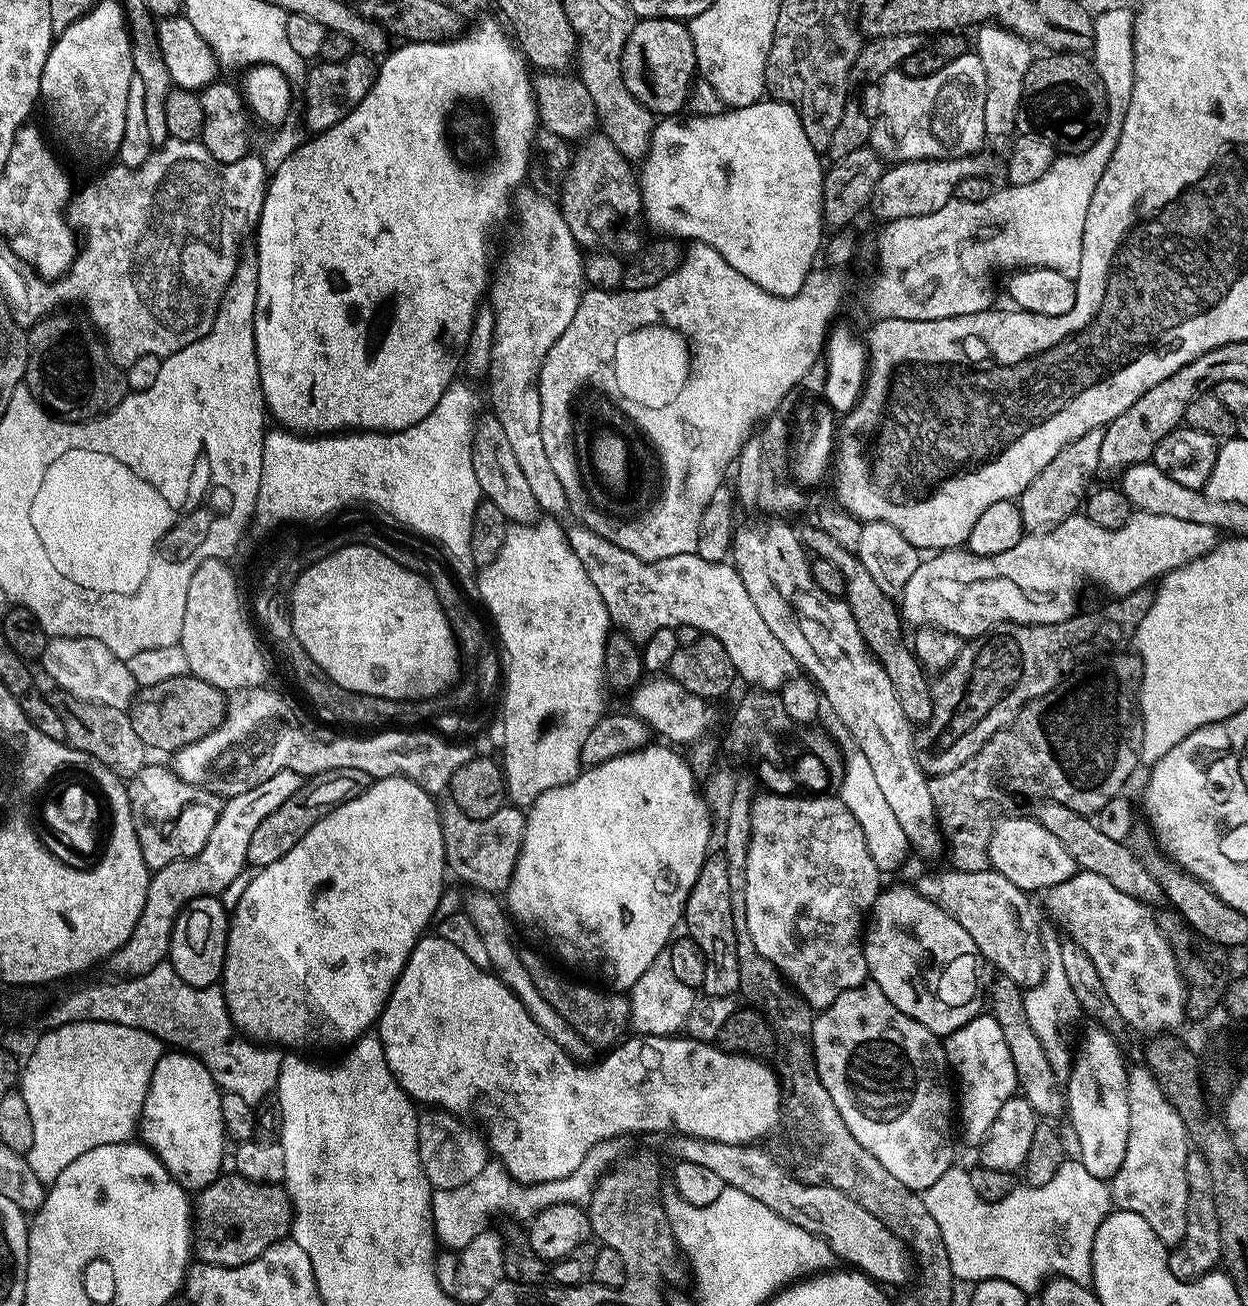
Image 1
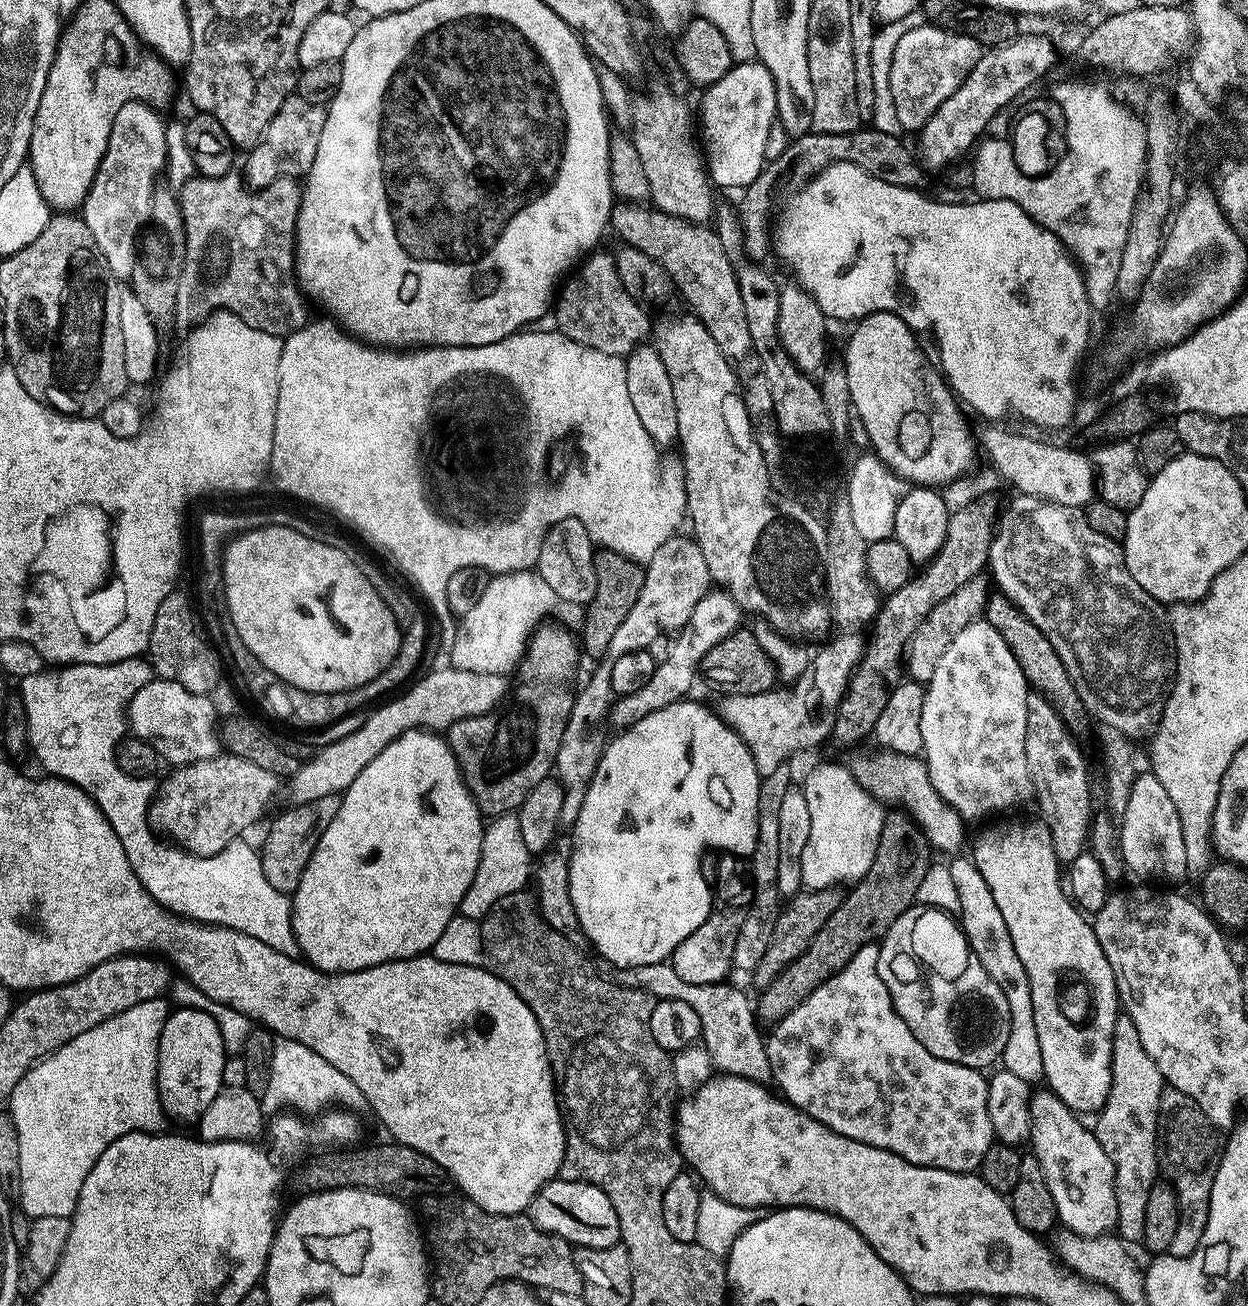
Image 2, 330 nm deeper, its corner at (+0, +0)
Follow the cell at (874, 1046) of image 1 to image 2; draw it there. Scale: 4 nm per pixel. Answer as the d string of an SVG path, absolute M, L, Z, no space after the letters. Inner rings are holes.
M875 943L863 944L858 950L858 954L854 954L850 958L850 962L846 962L842 971L836 972L829 980L822 982L822 986L818 986L798 1007L790 1010L790 1014L786 1014L786 1018L782 1018L774 1025L769 1031L772 1033L767 1033L768 1057L775 1087L778 1089L779 1095L783 1096L788 1103L795 1108L801 1108L807 1116L812 1116L830 1130L834 1130L846 1138L854 1138L858 1142L866 1142L870 1146L878 1146L882 1150L890 1150L894 1154L906 1158L906 1162L918 1166L950 1170L951 1172L975 1173L979 1169L986 1150L994 1142L992 1123L988 1113L988 1080L984 1076L985 1073L970 1066L962 1066L958 1062L946 1062L942 1058L930 1054L930 1050L926 1050L926 1046L922 1046L922 1042L918 1042L918 1038L914 1038L910 1026L906 1026L906 1022L902 1022L902 1018L896 1013L888 988L878 974L879 953L879 947Z

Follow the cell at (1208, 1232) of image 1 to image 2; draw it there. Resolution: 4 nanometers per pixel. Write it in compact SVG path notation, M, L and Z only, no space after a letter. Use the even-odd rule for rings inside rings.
M1168 1086L1160 1096L1158 1110L1158 1144L1163 1155L1159 1157L1158 1168L1161 1173L1169 1172L1171 1183L1174 1185L1177 1206L1180 1210L1177 1229L1173 1241L1166 1251L1170 1256L1188 1256L1202 1242L1202 1230L1206 1230L1208 1221L1208 1200L1212 1197L1211 1174L1216 1170L1218 1153L1222 1148L1221 1137L1216 1125L1209 1122L1206 1114L1186 1094ZM1164 1152L1168 1156L1164 1156ZM1173 1155L1173 1156L1172 1156ZM1205 1172L1205 1176L1203 1176Z

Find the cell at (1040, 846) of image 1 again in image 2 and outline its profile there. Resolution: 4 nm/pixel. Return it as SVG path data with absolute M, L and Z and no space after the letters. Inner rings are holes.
M878 752L874 757L860 756L850 764L855 780L881 803L899 806L922 828L924 836L937 851L956 851L964 840L965 821L949 806L930 782L928 766L918 756L899 752Z

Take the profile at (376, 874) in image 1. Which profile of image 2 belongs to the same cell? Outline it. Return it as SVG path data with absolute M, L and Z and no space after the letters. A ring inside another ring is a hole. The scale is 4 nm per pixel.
M413 730L403 736L399 736L393 744L386 746L386 750L382 754L378 754L378 758L374 758L374 762L370 762L370 766L366 766L366 770L362 770L362 774L358 774L358 778L354 778L352 785L342 793L338 814L334 818L334 822L330 822L330 826L326 826L326 830L310 858L310 862L306 862L306 870L302 870L302 878L298 882L295 892L291 893L292 925L294 926L294 938L300 947L300 956L320 972L357 972L363 968L373 968L379 964L385 964L387 960L409 960L412 956L422 956L431 953L434 942L438 942L438 937L442 935L442 930L446 930L446 922L456 919L462 898L466 894L466 890L470 890L470 882L474 882L474 874L478 870L478 862L482 854L482 838L484 837L485 827L485 817L482 815L480 807L474 802L470 790L464 785L464 776L460 773L460 767L450 750L447 739L432 730Z

